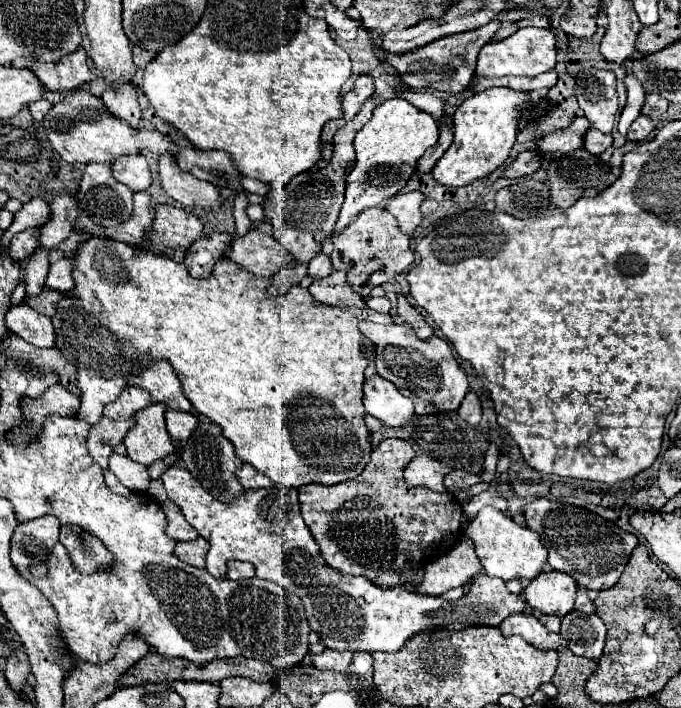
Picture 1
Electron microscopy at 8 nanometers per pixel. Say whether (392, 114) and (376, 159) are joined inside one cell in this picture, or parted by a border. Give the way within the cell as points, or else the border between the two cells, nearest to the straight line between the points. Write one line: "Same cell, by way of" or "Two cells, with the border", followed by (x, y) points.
Same cell, by way of (384, 137)

